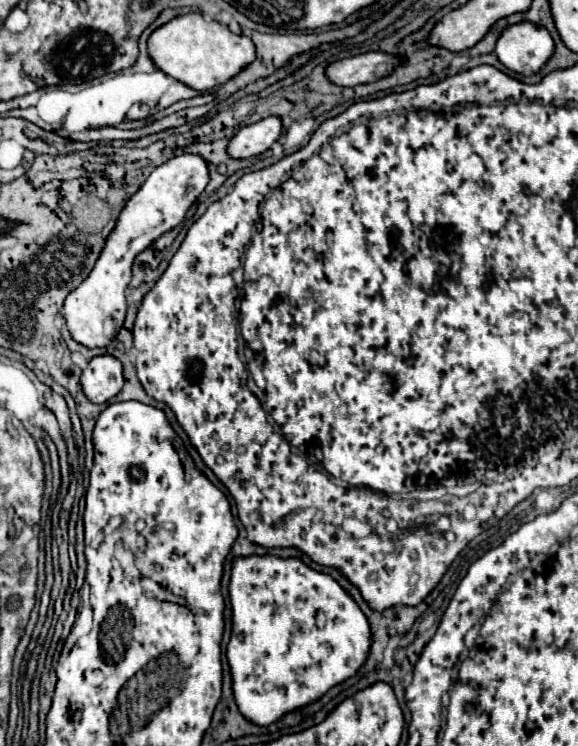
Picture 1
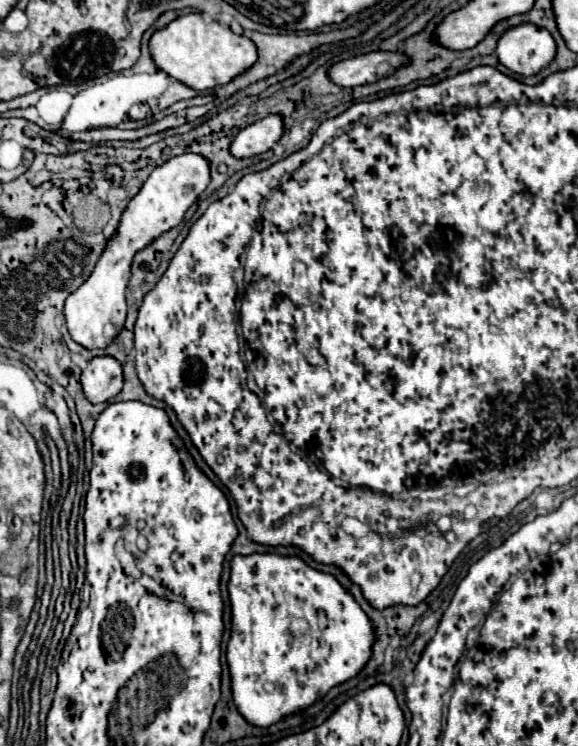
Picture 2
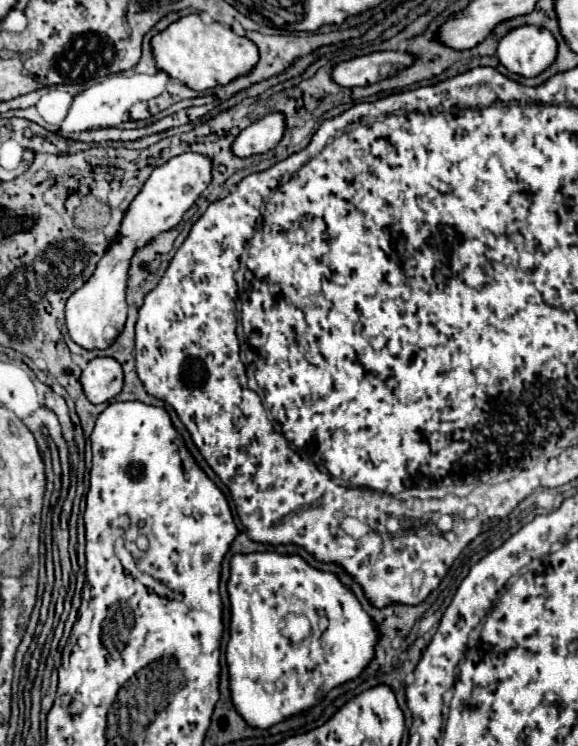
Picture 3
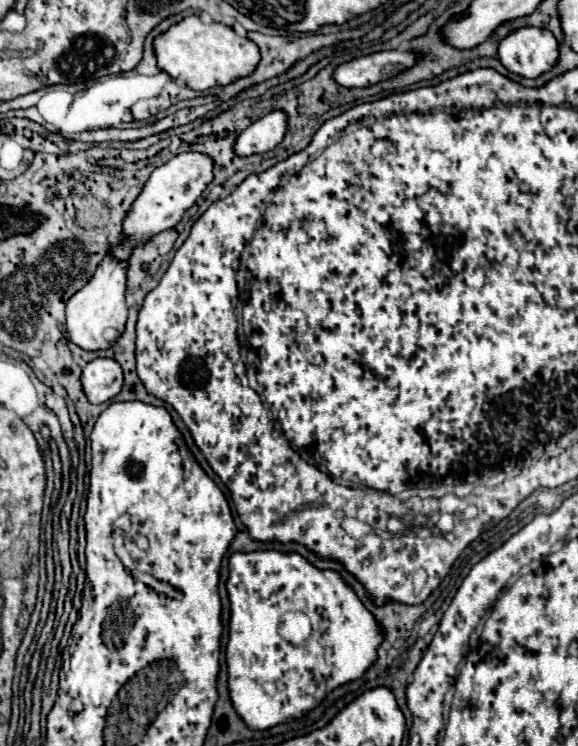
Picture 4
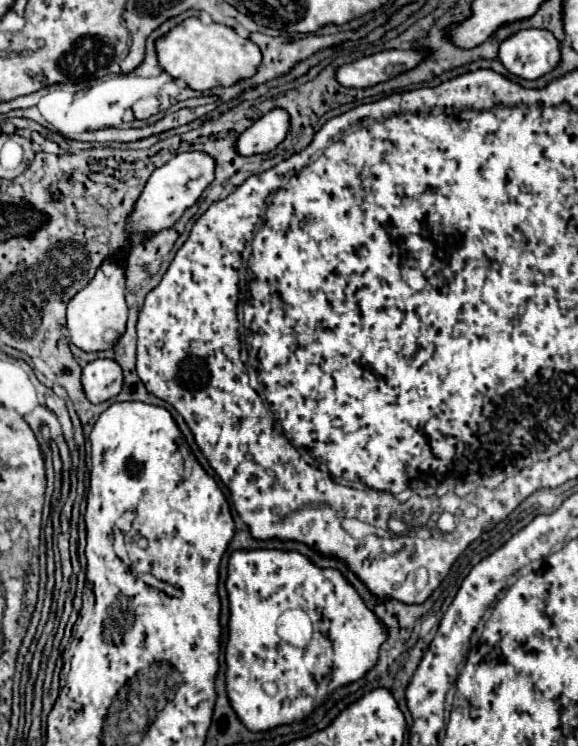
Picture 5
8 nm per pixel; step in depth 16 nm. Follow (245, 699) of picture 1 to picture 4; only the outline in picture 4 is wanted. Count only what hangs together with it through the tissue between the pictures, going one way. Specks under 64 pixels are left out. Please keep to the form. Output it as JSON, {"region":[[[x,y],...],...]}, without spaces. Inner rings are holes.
{"region":[[[274,550],[248,554],[236,552],[230,558],[230,578],[226,588],[230,598],[230,640],[226,646],[228,690],[236,712],[252,730],[266,730],[280,722],[300,718],[318,706],[316,692],[320,688],[330,692],[336,686],[356,680],[376,660],[376,648],[382,642],[382,630],[374,616],[364,610],[354,590],[346,586],[336,572],[318,570],[300,554],[282,554]],[[286,612],[302,612],[312,622],[312,636],[302,646],[290,644],[278,632],[280,618]]]}

